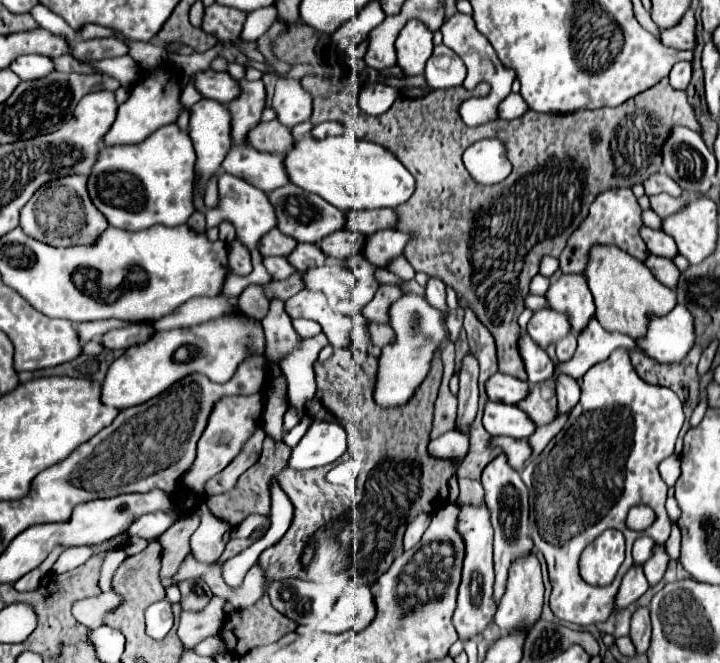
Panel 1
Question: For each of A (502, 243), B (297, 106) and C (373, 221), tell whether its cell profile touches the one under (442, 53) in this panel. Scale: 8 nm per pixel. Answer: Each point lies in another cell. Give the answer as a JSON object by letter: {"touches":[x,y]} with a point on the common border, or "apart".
{"A":{"touches":[447,87]},"B":"apart","C":"apart"}

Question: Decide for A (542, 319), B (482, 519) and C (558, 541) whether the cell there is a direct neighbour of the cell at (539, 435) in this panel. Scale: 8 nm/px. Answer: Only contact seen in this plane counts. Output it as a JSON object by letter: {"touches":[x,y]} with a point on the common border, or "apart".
{"A":"apart","B":"apart","C":{"touches":[553,436]}}

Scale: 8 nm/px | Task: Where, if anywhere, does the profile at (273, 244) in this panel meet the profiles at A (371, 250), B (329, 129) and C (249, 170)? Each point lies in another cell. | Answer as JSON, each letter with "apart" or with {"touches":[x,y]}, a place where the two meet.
{"A":"apart","B":"apart","C":"apart"}

